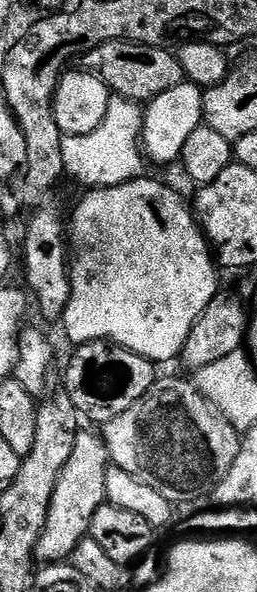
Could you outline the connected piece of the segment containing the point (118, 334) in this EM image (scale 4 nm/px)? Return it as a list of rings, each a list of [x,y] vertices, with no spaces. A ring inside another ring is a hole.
[[[149,176],[135,178],[132,182],[125,182],[119,186],[108,186],[105,188],[90,188],[78,202],[74,215],[68,218],[68,246],[72,251],[72,261],[69,263],[70,272],[70,299],[68,308],[62,315],[61,325],[66,326],[66,334],[74,341],[74,344],[84,342],[114,342],[123,346],[125,350],[136,352],[144,356],[149,362],[161,364],[170,362],[181,355],[184,344],[188,340],[188,332],[192,332],[194,322],[208,308],[211,300],[220,293],[218,286],[219,267],[212,253],[212,247],[206,241],[206,235],[202,233],[194,211],[174,190],[169,190],[162,182],[153,182]]]

